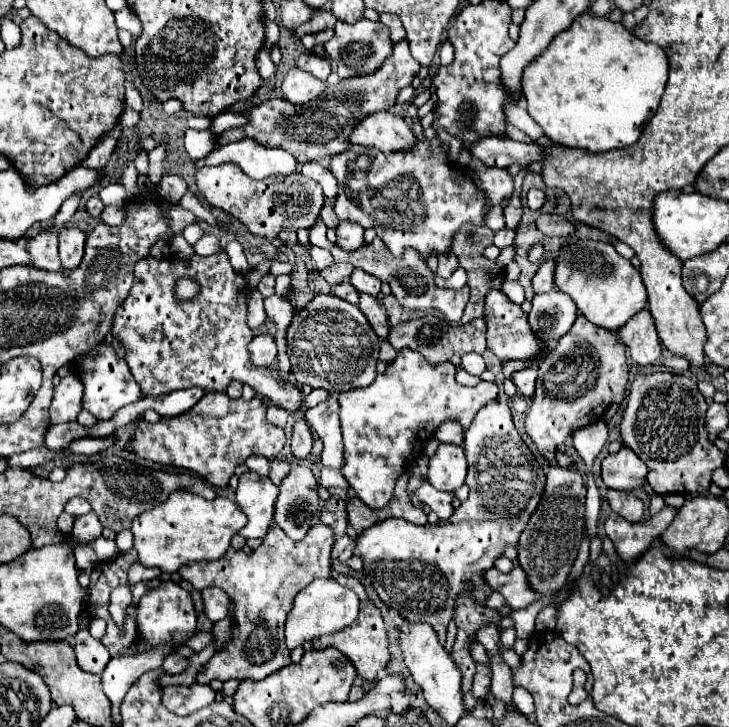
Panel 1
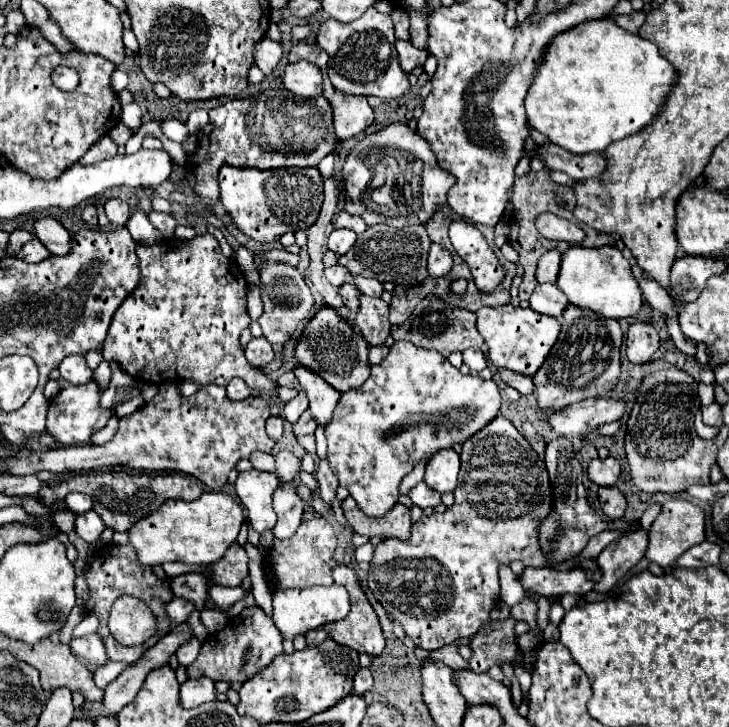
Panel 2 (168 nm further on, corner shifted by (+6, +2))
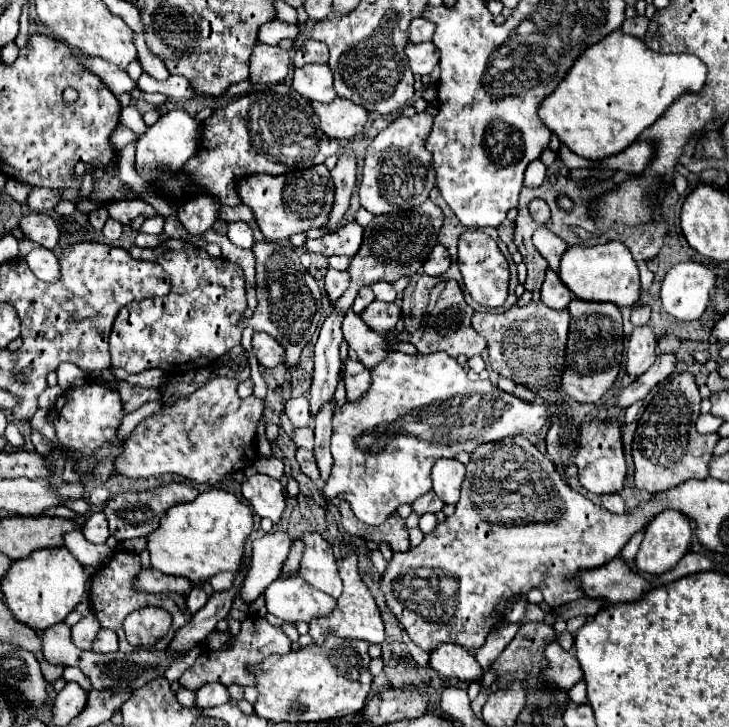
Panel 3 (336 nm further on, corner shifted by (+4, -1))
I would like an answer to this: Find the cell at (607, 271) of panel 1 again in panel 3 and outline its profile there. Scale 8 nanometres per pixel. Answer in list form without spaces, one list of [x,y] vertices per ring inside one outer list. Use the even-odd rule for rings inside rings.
[[[607,241],[601,245],[573,245],[561,257],[559,277],[573,291],[575,297],[585,301],[609,301],[617,307],[633,307],[639,299],[639,271],[631,251],[621,241]]]

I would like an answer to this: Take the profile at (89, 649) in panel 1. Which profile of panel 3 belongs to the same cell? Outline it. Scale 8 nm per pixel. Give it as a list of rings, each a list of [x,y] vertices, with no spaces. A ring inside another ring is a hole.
[[[101,629],[93,641],[93,649],[99,651],[99,653],[113,653],[119,649],[117,645],[117,633],[111,631],[111,629]]]

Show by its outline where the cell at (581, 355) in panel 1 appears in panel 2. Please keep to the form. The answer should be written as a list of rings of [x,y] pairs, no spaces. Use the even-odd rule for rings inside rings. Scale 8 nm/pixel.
[[[567,308],[561,332],[543,366],[535,372],[535,396],[541,410],[563,410],[585,398],[609,396],[619,382],[619,350],[623,332],[617,320],[605,320],[583,308]]]

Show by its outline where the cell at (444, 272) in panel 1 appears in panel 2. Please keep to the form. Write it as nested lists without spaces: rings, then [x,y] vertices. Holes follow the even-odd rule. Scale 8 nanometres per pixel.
[[[431,244],[429,258],[427,258],[427,270],[431,278],[443,278],[453,268],[453,256],[449,250],[445,250],[439,244]]]

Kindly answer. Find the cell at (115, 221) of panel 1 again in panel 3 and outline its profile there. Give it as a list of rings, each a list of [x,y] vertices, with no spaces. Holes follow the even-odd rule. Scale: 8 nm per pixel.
[[[123,199],[123,201],[109,203],[107,211],[119,223],[133,223],[133,219],[137,219],[139,215],[157,217],[157,211],[149,203],[145,203],[143,199]]]

